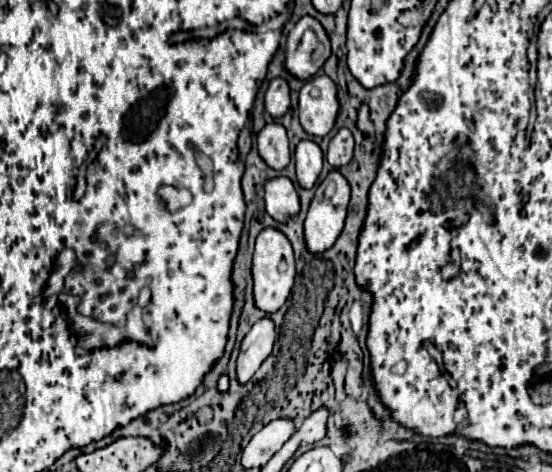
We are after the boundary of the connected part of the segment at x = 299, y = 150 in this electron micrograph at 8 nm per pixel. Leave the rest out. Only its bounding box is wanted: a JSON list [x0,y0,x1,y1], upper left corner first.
[294,140,324,188]

